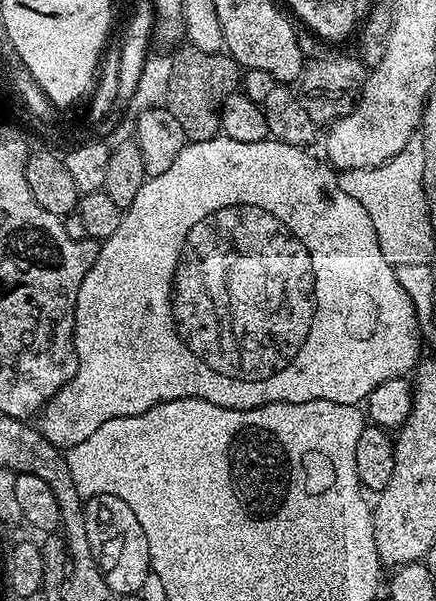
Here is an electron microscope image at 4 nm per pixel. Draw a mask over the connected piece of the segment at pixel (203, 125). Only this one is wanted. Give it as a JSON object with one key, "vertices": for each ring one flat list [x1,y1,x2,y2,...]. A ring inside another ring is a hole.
{"vertices":[[181,44,172,53,172,73,168,77,171,90,167,92,166,108,182,127,189,142,209,141,220,133,220,112,228,94,237,88,242,70,227,52,198,51,198,47]]}

